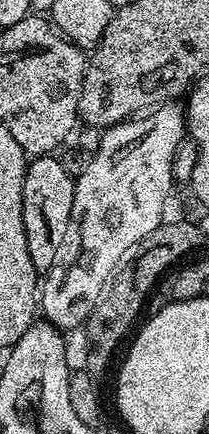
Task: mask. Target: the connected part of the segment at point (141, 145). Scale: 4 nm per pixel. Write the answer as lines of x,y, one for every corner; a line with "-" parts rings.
163,104
146,116
106,127
100,136
100,146
86,159
82,172
75,178
71,216
77,220
83,251
67,271
60,268
46,271
37,298
42,317
58,330
70,332
86,323
121,256
164,221
163,209
175,182
175,153
185,139
185,110
182,105
175,105
179,104

